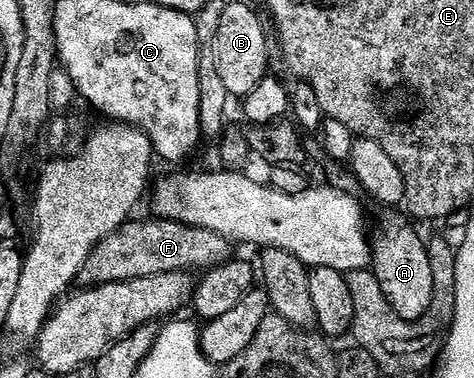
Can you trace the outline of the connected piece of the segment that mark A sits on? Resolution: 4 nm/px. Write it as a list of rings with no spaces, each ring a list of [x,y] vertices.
[[[390,211],[382,221],[382,234],[372,241],[372,272],[384,291],[386,305],[405,321],[419,321],[432,307],[434,284],[427,242],[413,229],[411,218]]]

